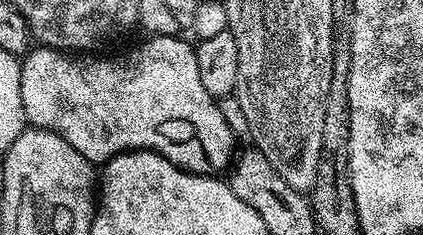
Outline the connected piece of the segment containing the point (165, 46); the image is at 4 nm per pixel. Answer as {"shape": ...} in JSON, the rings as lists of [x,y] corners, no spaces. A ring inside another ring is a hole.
{"shape":[[[154,35],[150,37],[150,40],[147,43],[142,43],[139,45],[135,51],[130,51],[127,55],[122,55],[119,59],[94,59],[93,54],[90,53],[74,53],[67,54],[67,52],[59,51],[52,47],[43,47],[41,45],[35,46],[33,50],[31,50],[30,54],[25,56],[21,60],[22,64],[22,76],[20,77],[20,97],[24,101],[24,113],[26,114],[27,124],[33,125],[35,127],[43,127],[45,131],[51,131],[52,133],[56,133],[60,137],[64,137],[68,141],[68,145],[72,145],[72,149],[76,149],[79,151],[82,156],[84,156],[91,165],[104,165],[110,159],[116,158],[118,155],[122,155],[126,151],[155,151],[157,155],[163,155],[168,161],[172,161],[178,167],[184,168],[186,171],[192,172],[193,175],[210,175],[211,173],[222,173],[218,171],[222,171],[231,166],[232,160],[235,158],[236,150],[234,151],[234,142],[236,142],[236,136],[234,135],[232,129],[229,128],[228,122],[224,121],[224,116],[220,113],[220,109],[218,108],[218,99],[215,96],[212,96],[208,93],[208,89],[204,89],[204,81],[200,81],[200,69],[198,68],[198,52],[195,50],[193,46],[189,47],[188,44],[182,40],[182,37],[178,35]]]}

